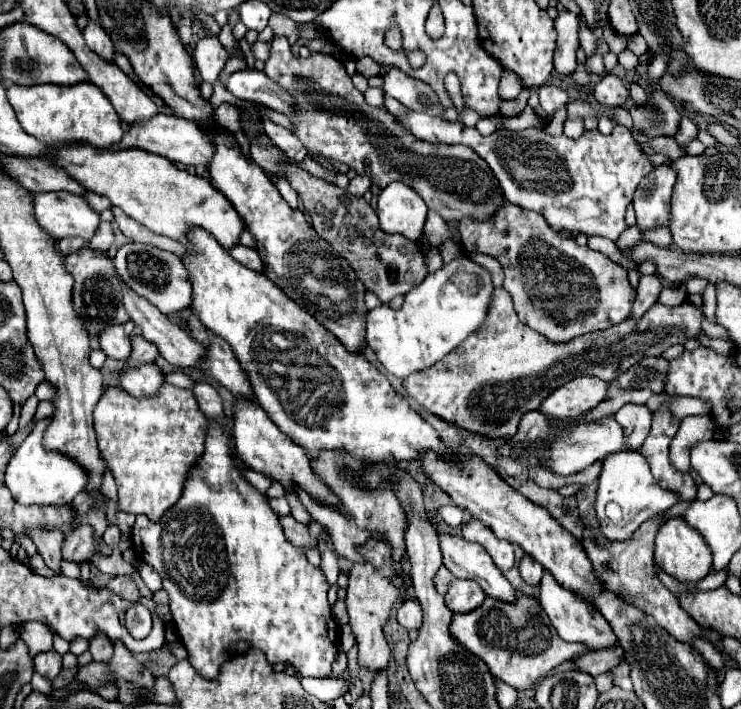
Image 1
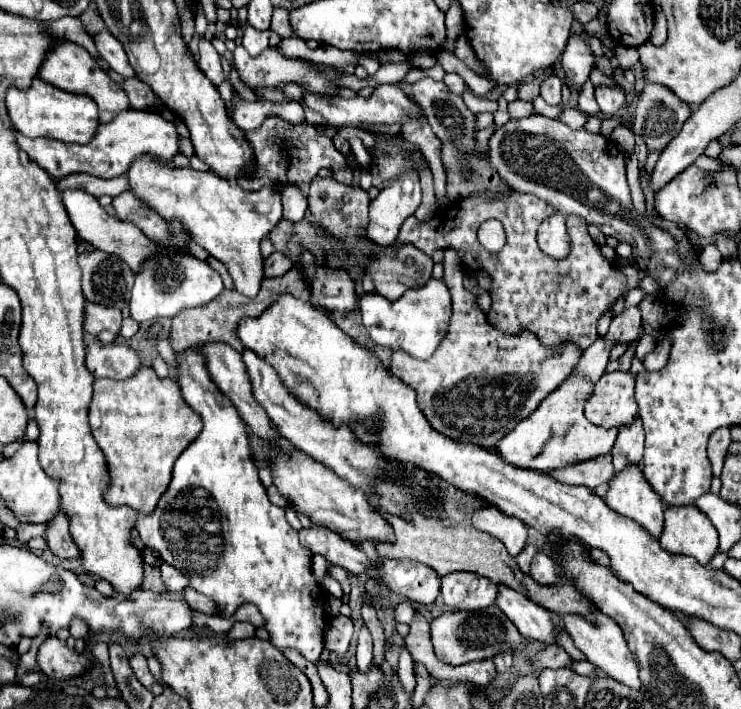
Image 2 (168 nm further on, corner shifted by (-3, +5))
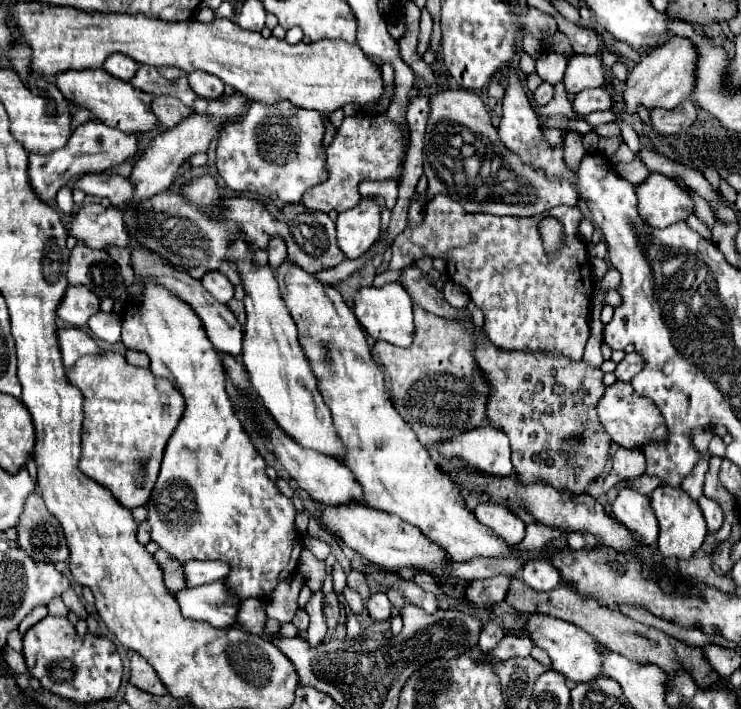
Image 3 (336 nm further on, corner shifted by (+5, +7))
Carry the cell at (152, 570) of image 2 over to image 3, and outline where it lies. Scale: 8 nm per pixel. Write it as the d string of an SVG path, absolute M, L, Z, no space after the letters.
M158 550L158 552L154 554L154 558L156 558L156 562L160 564L160 568L162 568L162 572L164 572L164 584L166 584L168 590L178 592L178 590L186 588L186 584L184 584L184 574L182 574L182 564L180 564L180 562L176 562L170 554L166 554L166 552L162 552L162 550Z

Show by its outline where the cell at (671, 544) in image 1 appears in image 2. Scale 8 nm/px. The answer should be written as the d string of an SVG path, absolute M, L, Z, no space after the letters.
M694 504L668 506L664 510L664 530L660 534L660 546L670 554L692 556L698 562L708 564L718 552L716 528L704 518Z

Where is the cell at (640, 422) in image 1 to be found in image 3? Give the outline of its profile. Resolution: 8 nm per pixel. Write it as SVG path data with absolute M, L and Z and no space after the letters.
M618 448L612 454L612 470L604 478L604 492L614 488L618 482L644 474L644 454L640 448Z

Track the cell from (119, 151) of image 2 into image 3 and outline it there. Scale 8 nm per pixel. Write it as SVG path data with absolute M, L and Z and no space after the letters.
M90 120L86 124L80 124L72 138L68 140L68 144L56 152L50 154L30 154L30 184L36 190L36 194L44 200L44 202L52 202L56 198L56 192L60 186L68 184L70 180L84 176L84 174L102 174L130 158L134 158L136 154L140 154L140 146L138 146L138 134L126 134L120 132L118 128L110 128L100 120Z

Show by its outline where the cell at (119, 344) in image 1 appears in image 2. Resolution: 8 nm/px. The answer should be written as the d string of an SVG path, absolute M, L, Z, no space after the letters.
M92 302L84 304L84 330L88 334L100 334L102 330L110 330L118 334L120 324L122 324L122 314L118 308L100 306Z

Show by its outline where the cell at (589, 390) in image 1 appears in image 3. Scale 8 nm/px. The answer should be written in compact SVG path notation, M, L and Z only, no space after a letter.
M616 380L612 386L606 386L604 390L604 396L600 396L600 404L596 404L596 412L598 412L598 418L600 418L600 424L602 428L610 434L610 438L624 446L624 448L632 448L634 446L642 446L644 440L650 442L650 440L664 440L664 420L660 416L660 412L656 410L656 406L644 398L644 396L638 396L634 392L634 388L630 386L630 382L622 382L622 380Z

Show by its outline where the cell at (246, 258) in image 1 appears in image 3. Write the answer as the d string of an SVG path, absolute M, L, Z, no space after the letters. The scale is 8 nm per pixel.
M272 238L268 250L268 264L272 270L276 270L284 260L286 260L286 244L280 238Z

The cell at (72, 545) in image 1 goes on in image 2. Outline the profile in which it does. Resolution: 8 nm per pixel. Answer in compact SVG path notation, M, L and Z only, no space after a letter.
M58 512L48 524L44 538L48 542L48 548L58 558L78 558L78 548L72 542L70 530L68 530L68 518L64 518L62 512Z

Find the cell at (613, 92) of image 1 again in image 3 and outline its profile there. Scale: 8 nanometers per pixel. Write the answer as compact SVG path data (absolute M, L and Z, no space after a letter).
M588 88L580 94L576 94L576 98L572 102L572 108L578 116L586 116L596 110L610 110L610 106L612 106L610 94L604 88Z

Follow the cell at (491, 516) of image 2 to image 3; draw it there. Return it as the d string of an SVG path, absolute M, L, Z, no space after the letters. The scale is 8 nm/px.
M482 502L476 506L474 514L480 524L488 526L492 532L496 532L510 546L518 544L524 538L526 524L522 522L522 518L500 504Z

